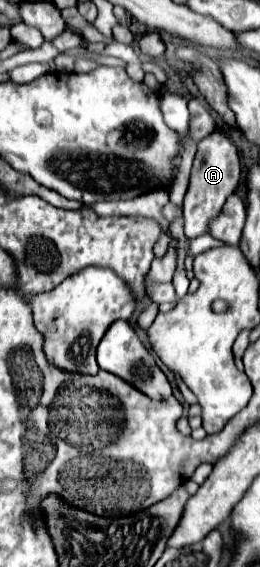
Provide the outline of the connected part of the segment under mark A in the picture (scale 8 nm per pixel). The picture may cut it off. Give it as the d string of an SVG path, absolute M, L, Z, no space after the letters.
M210 133L198 141L198 153L194 157L190 185L184 195L184 233L186 237L198 237L208 233L210 221L218 217L226 199L240 183L240 159L236 145L224 133Z

